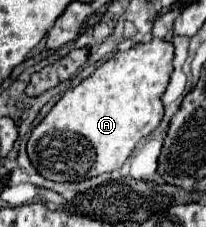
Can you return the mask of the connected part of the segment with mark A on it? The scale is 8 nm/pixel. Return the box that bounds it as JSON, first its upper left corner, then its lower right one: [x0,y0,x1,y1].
[27,38,173,182]

